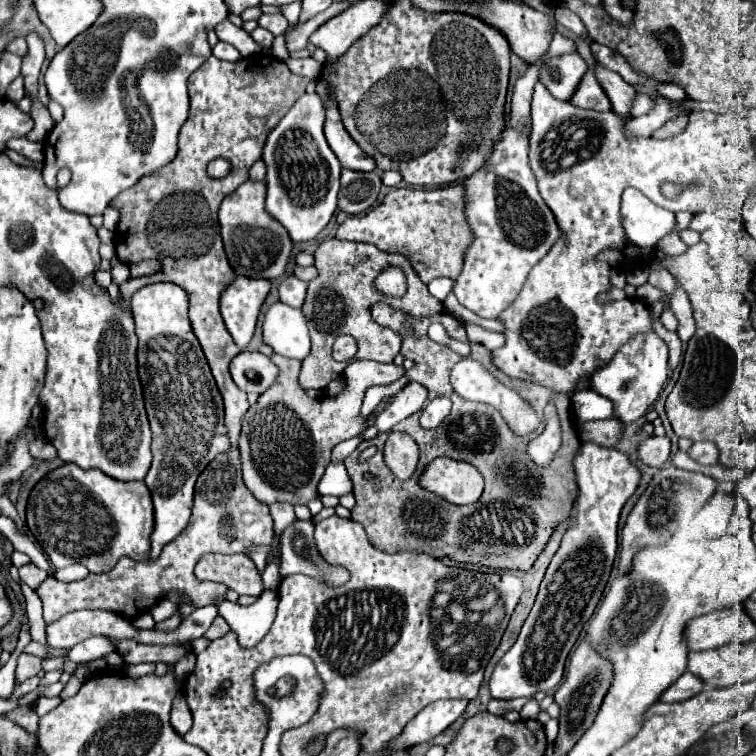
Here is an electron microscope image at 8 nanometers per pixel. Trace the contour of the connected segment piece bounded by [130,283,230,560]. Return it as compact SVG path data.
M152 283L132 295L130 311L138 335L138 375L154 435L154 461L144 479L154 503L154 531L150 535L150 559L154 560L162 547L188 525L194 483L216 453L228 451L230 439L224 423L222 395L188 321L186 293L172 283Z

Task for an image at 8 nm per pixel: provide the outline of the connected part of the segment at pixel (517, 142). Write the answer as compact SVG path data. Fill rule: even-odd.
M506 129L502 141L496 145L492 157L486 165L466 179L466 219L474 231L474 243L466 251L464 269L454 285L456 299L480 317L496 319L504 307L508 307L522 289L528 271L552 249L552 245L562 237L554 213L544 203L536 189L536 179L528 165L528 133L520 135L514 129Z

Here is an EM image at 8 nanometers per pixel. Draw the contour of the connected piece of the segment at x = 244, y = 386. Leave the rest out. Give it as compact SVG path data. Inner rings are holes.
M244 351L232 359L230 373L232 373L234 383L242 391L264 393L274 383L278 375L278 367L266 355L258 351L252 351L252 353Z

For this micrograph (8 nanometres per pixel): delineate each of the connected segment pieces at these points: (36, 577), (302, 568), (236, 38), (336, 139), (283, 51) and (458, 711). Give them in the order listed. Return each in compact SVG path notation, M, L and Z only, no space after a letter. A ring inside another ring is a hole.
M28 563L28 565L20 567L20 579L22 579L22 583L26 583L30 589L38 589L40 583L42 583L46 577L48 577L48 573L42 571L42 569L38 569L34 563Z
M296 521L284 535L280 535L280 575L288 577L302 573L314 579L324 581L330 587L340 587L348 583L350 573L342 565L330 565L320 555L314 543L314 525L312 521Z
M228 19L224 23L218 23L214 31L216 31L220 41L226 41L226 43L234 45L242 53L242 57L248 57L248 55L260 51L260 47L254 43L254 39L246 31L242 31L240 27L232 25Z
M316 81L316 93L326 101L326 123L324 123L324 133L328 139L328 145L332 147L332 151L336 153L336 157L340 159L342 167L346 169L354 169L354 171L374 171L376 163L370 155L366 155L356 143L354 139L348 135L348 131L344 129L338 109L334 105L334 101L328 99L328 89L322 81Z
M293 27L287 28L287 30L283 34L275 37L273 41L272 54L279 60L284 61L290 57L289 52L286 48L285 36L288 32L292 31L293 29L294 29Z
M448 699L448 701L434 701L426 705L416 717L412 717L402 735L396 739L396 747L408 747L408 745L418 745L424 741L434 739L440 735L446 727L450 727L464 711L468 701L458 701L458 699Z

